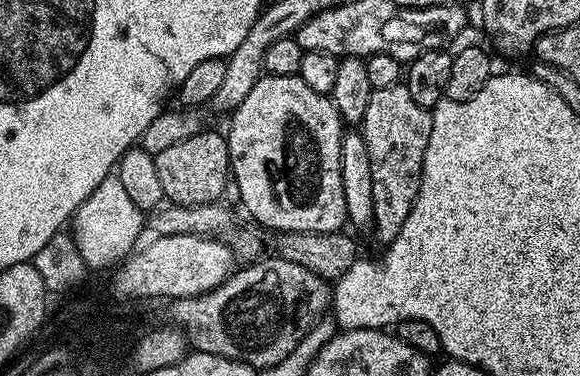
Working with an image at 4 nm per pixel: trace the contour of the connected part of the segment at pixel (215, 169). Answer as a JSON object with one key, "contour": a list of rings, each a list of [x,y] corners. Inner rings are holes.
{"contour":[[[202,129],[194,137],[186,137],[186,141],[170,145],[170,149],[162,149],[155,157],[167,202],[178,205],[214,203],[221,198],[224,186],[229,186],[228,141],[221,132],[219,135],[216,131]]]}

